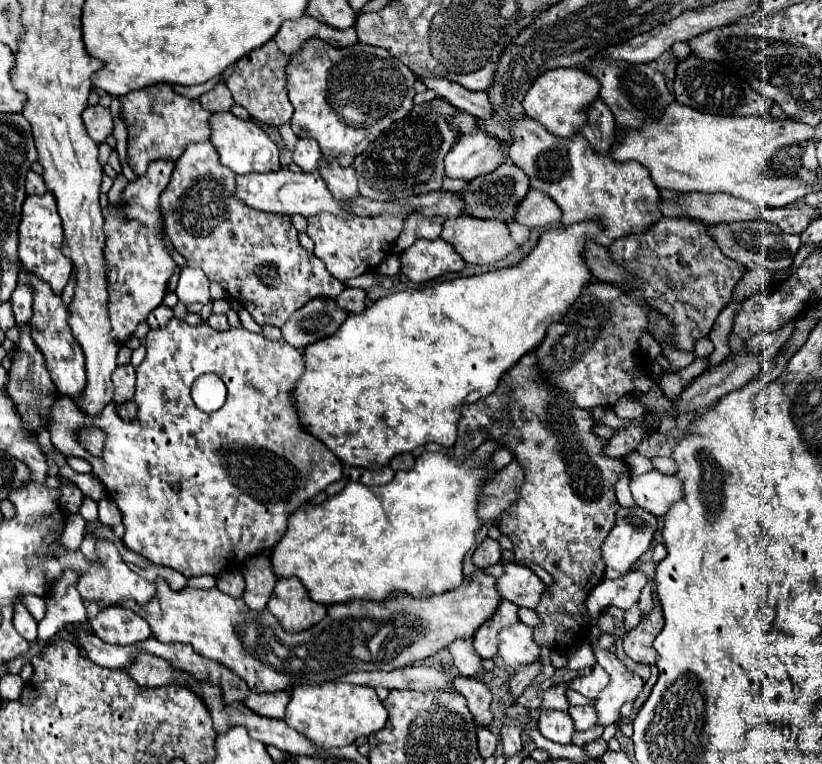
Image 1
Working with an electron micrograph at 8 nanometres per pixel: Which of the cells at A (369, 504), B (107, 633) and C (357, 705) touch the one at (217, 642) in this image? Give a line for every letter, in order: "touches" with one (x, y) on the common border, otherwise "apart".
A: touches (395, 592)
B: touches (141, 615)
C: touches (324, 681)

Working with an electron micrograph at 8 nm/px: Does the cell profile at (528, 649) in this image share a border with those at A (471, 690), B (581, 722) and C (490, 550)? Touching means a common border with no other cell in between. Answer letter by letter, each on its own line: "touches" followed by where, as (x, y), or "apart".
A: apart
B: apart
C: apart

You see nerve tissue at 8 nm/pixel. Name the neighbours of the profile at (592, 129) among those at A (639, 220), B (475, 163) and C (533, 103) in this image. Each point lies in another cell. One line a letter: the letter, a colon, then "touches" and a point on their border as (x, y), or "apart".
A: touches (591, 143)
B: apart
C: touches (586, 112)

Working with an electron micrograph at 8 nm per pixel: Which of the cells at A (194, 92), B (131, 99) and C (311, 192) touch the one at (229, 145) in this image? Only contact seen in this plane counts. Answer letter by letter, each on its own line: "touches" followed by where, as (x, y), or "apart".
A: apart
B: touches (211, 127)
C: touches (259, 172)

